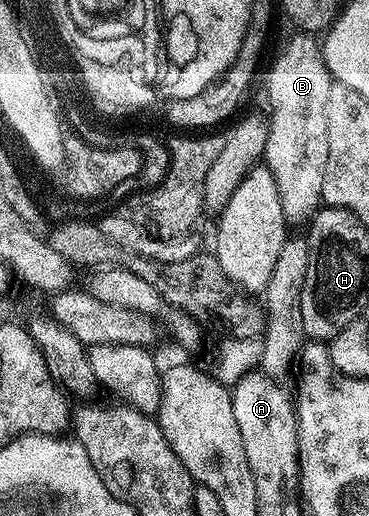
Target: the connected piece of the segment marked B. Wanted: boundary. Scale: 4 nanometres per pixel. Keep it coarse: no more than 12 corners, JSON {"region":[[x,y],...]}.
{"region":[[296,34],[268,72],[264,156],[285,221],[322,204],[326,102],[317,37]]}

